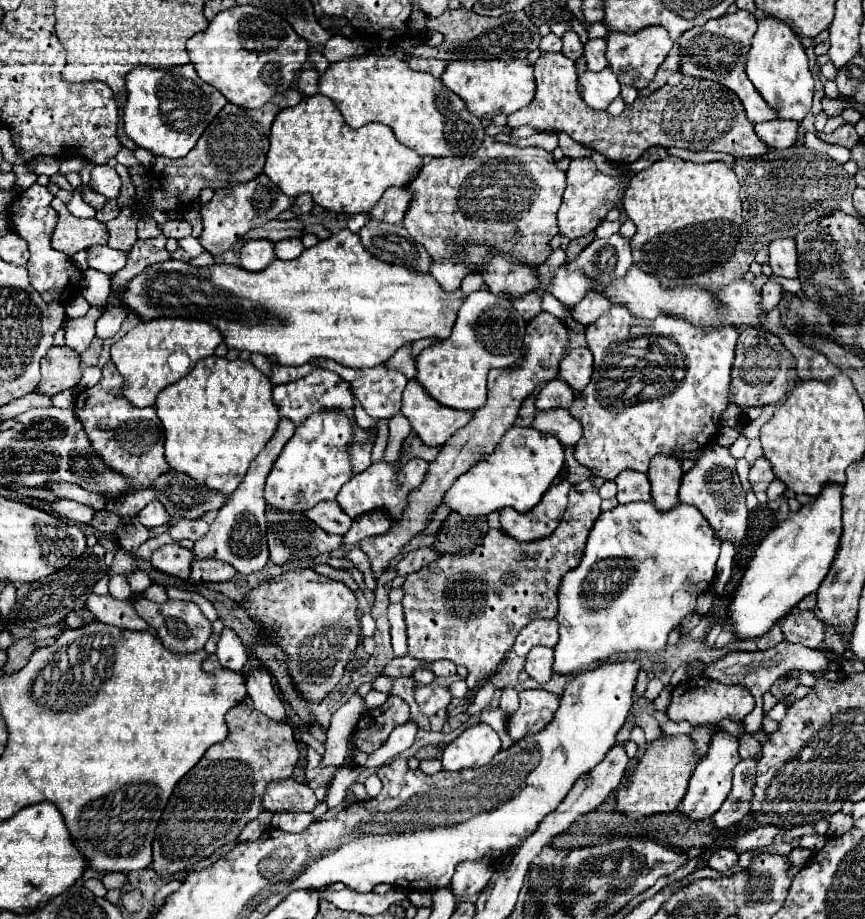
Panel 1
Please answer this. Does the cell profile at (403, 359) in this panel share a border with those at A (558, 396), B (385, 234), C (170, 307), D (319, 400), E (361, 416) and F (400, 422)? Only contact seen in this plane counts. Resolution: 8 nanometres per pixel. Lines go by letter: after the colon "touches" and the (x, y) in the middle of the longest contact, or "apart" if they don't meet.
A: apart
B: apart
C: touches (395, 351)
D: apart
E: apart
F: apart

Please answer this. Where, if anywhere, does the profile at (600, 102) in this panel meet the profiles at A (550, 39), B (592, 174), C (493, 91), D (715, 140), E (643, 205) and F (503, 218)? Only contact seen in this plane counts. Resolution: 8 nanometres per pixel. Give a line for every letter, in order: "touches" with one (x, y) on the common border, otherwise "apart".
A: apart
B: apart
C: apart
D: touches (585, 101)
E: apart
F: apart

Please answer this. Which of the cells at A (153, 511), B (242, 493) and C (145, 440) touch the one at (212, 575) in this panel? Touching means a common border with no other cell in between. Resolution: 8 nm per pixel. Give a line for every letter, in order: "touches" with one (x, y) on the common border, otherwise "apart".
A: apart
B: touches (218, 559)
C: apart

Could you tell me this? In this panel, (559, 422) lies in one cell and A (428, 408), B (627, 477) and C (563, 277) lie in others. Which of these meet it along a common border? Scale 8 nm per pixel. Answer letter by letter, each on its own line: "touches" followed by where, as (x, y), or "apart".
A: apart
B: apart
C: apart

